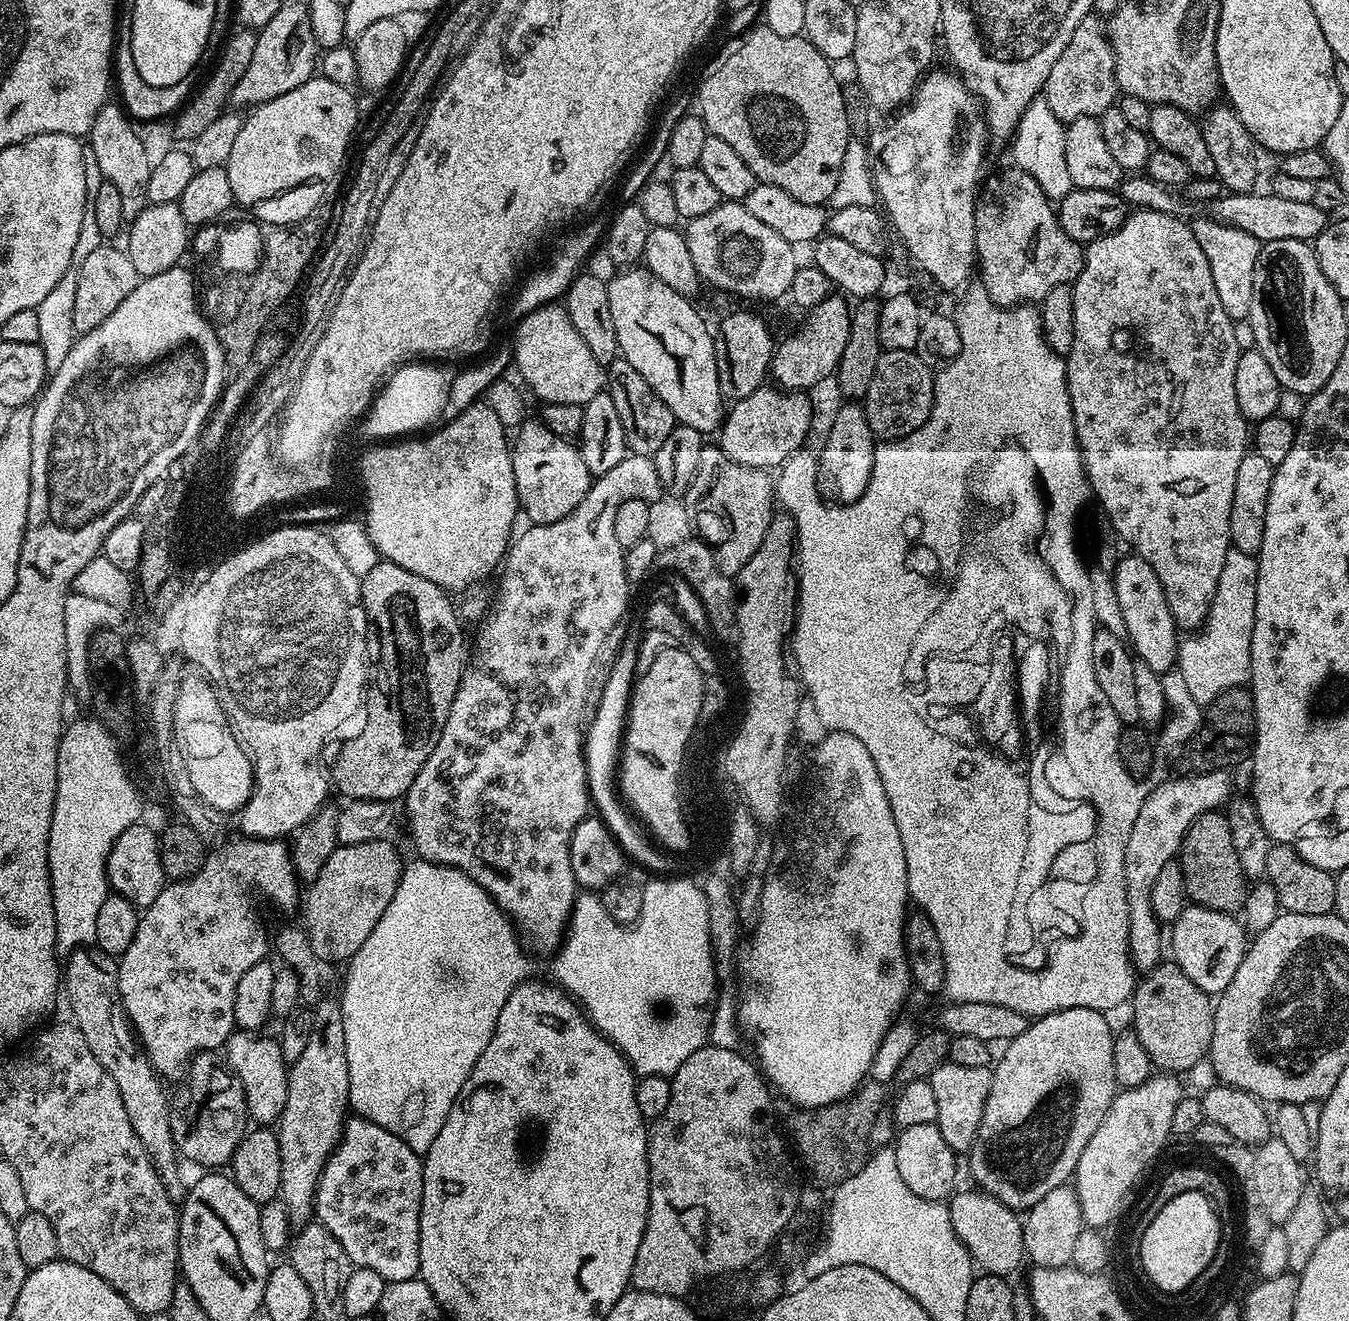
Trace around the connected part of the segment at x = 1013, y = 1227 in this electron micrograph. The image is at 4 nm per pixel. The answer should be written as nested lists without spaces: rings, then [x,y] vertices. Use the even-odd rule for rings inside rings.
[[[974,1190],[959,1192],[953,1193],[948,1202],[954,1232],[981,1271],[987,1275],[1009,1277],[1026,1258],[1023,1221],[1013,1209],[1005,1206],[991,1193]]]

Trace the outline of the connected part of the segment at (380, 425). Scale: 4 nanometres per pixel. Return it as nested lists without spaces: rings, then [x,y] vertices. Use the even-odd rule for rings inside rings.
[[[417,362],[404,365],[385,381],[371,407],[359,421],[358,427],[362,437],[372,440],[368,442],[392,440],[417,433],[414,431],[424,427],[427,429],[432,426],[432,422],[437,423],[441,419],[455,371],[430,364],[433,363]]]

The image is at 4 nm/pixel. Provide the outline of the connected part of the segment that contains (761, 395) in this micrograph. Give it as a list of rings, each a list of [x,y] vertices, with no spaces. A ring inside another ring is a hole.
[[[765,386],[754,390],[754,394],[746,394],[746,398],[727,409],[718,429],[718,446],[742,466],[776,470],[805,447],[804,439],[809,439],[812,431],[812,417],[812,404],[804,392]]]

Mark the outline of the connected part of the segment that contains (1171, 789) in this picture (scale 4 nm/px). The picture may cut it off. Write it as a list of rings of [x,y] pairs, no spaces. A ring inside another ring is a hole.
[[[1215,770],[1200,775],[1177,775],[1177,780],[1168,780],[1155,789],[1149,791],[1148,797],[1142,802],[1142,810],[1138,810],[1138,822],[1134,822],[1134,830],[1130,830],[1130,842],[1126,842],[1126,898],[1128,899],[1128,950],[1132,967],[1141,973],[1147,974],[1151,968],[1161,963],[1160,931],[1162,925],[1156,919],[1154,906],[1150,906],[1150,890],[1154,890],[1154,878],[1162,871],[1166,862],[1177,859],[1180,843],[1184,840],[1186,830],[1204,812],[1220,810],[1227,805],[1232,792],[1232,780],[1224,770]]]

